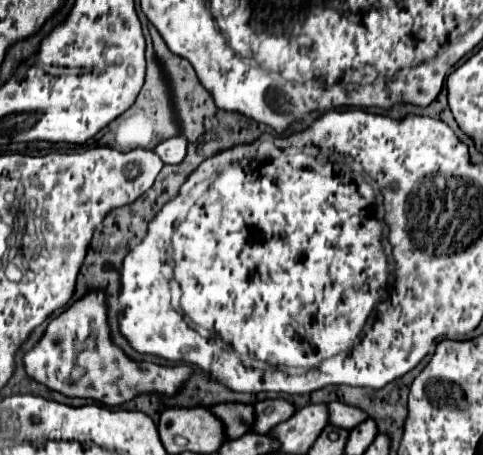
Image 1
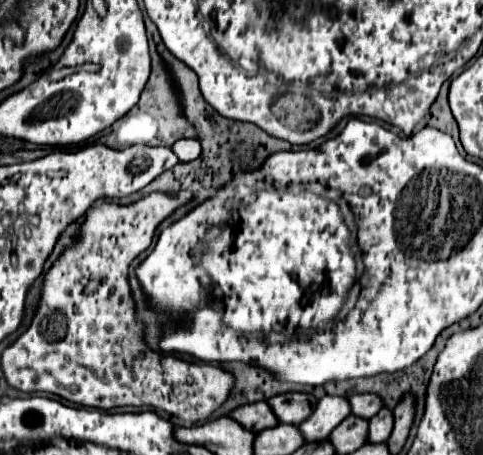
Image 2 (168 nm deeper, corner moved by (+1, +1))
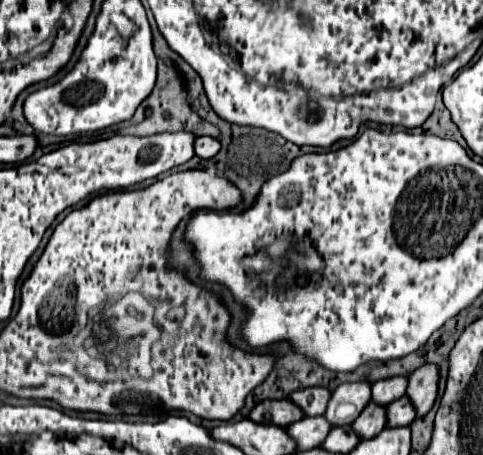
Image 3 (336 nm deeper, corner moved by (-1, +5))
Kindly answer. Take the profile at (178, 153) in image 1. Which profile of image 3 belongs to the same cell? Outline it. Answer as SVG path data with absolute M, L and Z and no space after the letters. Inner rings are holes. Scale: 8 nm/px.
M197 137L195 141L195 153L201 159L211 159L219 153L221 149L221 141L215 137Z

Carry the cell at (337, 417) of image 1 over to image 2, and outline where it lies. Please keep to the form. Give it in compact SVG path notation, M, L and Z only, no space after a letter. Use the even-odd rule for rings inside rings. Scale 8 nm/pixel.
M351 395L349 397L349 405L351 405L351 413L363 419L371 419L375 413L379 413L379 409L383 407L383 401L377 395Z

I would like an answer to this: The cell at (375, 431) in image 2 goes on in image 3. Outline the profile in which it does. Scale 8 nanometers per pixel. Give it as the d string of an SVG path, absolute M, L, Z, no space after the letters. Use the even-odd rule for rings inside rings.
M407 395L387 405L387 427L405 427L411 425L417 417L417 411L413 409L413 403Z

